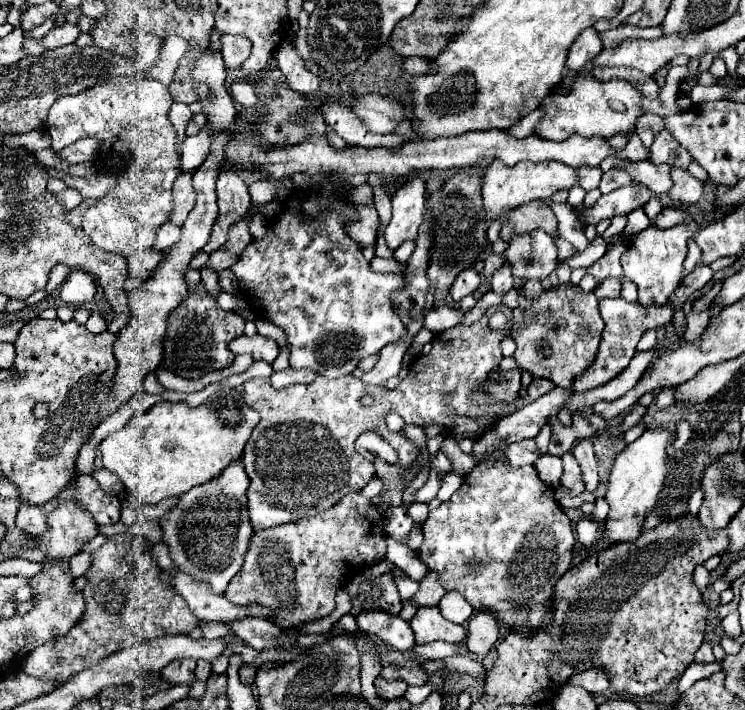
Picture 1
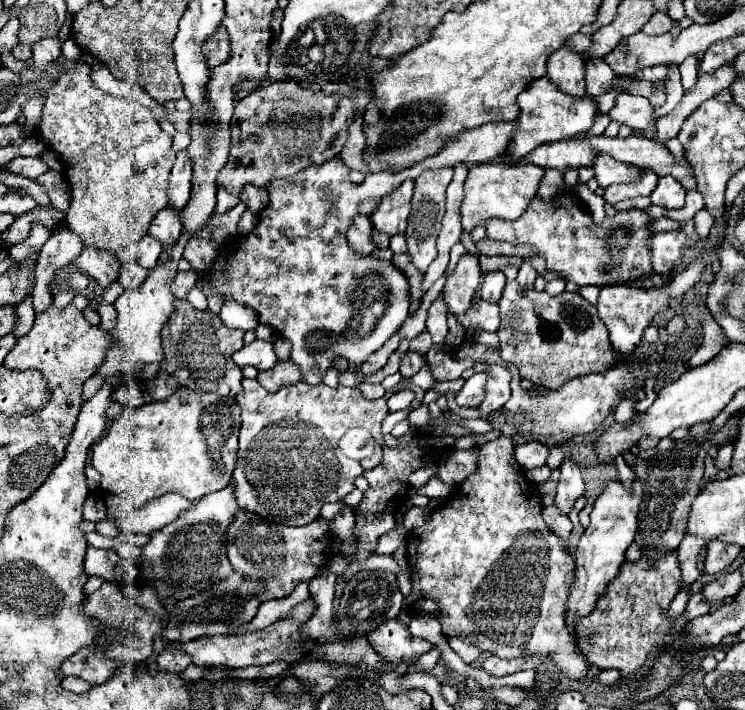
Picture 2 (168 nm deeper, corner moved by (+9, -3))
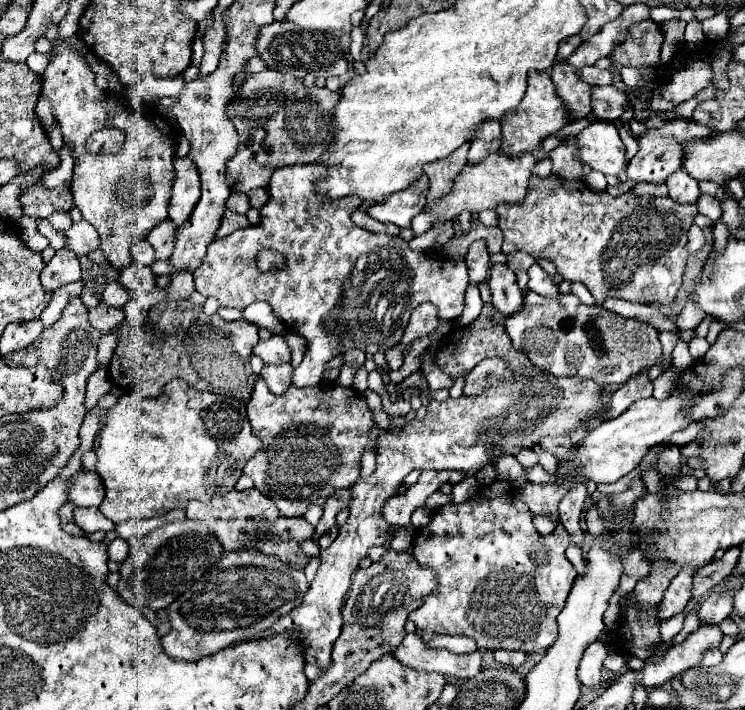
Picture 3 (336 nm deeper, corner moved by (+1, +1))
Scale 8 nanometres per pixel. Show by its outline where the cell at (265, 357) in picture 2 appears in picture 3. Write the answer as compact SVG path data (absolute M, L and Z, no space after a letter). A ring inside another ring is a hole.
M271 336L269 340L261 340L255 348L253 354L259 356L265 364L283 364L291 362L291 348L287 346L283 336Z

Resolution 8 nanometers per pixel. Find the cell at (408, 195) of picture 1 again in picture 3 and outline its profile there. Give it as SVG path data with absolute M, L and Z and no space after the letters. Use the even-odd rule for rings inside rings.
M423 174L421 178L413 180L409 188L395 192L387 202L369 206L367 214L385 224L409 228L411 220L423 210L423 206L427 202L427 192L429 192L429 180Z

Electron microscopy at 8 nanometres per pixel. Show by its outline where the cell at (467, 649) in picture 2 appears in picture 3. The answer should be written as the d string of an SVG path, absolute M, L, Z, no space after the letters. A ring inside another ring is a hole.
M435 636L433 640L427 642L427 646L431 648L445 648L449 652L455 652L455 654L469 654L473 650L477 650L475 646L475 640L473 638L467 638L467 636Z

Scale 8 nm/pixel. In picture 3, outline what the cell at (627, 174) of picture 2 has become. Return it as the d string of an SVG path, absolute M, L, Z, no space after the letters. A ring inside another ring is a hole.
M595 120L577 136L571 136L579 146L579 160L605 176L619 176L625 170L623 142L613 122Z

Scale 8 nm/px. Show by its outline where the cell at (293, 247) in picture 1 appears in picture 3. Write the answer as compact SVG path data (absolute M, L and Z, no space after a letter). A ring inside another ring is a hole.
M297 164L275 170L269 182L269 202L261 208L259 226L249 226L235 230L225 238L215 238L207 246L207 256L203 264L193 272L197 292L205 298L213 296L221 306L247 308L257 300L271 304L275 316L279 316L285 326L307 338L309 348L299 368L293 370L293 386L305 388L315 386L323 380L323 366L331 358L357 348L369 354L387 352L401 342L401 336L409 324L409 316L421 302L433 302L439 310L439 318L453 322L461 316L465 306L465 288L469 286L465 258L451 260L443 258L439 262L427 250L413 250L401 236L371 234L353 224L351 214L361 204L357 196L345 196L339 200L321 198L315 194L315 182L327 177L323 164ZM263 248L281 252L287 258L287 268L277 272L261 274L257 270L255 258Z

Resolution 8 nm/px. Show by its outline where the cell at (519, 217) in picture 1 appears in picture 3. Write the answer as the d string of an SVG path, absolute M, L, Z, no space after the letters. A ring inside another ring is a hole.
M531 176L531 188L527 190L527 200L523 200L523 204L499 204L497 208L497 216L499 216L499 228L505 236L503 240L503 254L511 254L517 250L523 250L527 254L531 254L533 258L545 258L549 262L553 262L557 266L557 272L561 274L563 280L569 282L583 282L589 292L593 294L593 298L601 304L607 296L609 298L621 298L621 300L629 300L629 302L641 302L641 304L671 304L675 300L675 294L681 286L681 278L685 272L685 262L687 262L687 232L693 226L693 218L699 214L697 204L679 204L677 200L671 200L669 196L659 198L659 196L635 196L633 192L625 192L621 196L611 196L609 192L593 192L591 188L587 188L587 184L583 180L563 180L557 176L549 176L549 178L537 178Z

